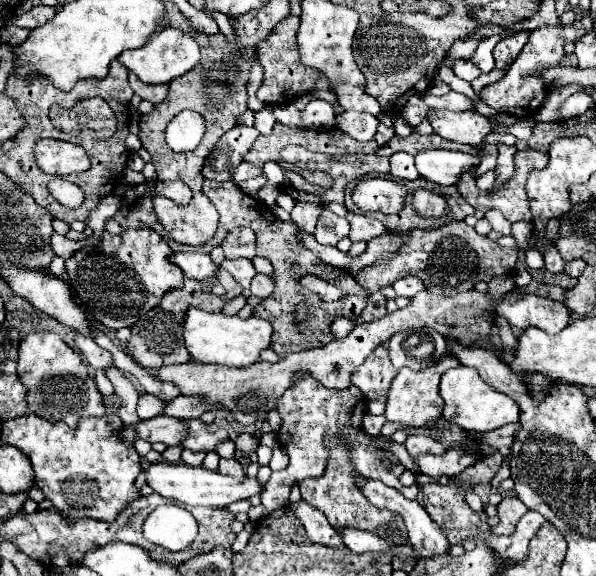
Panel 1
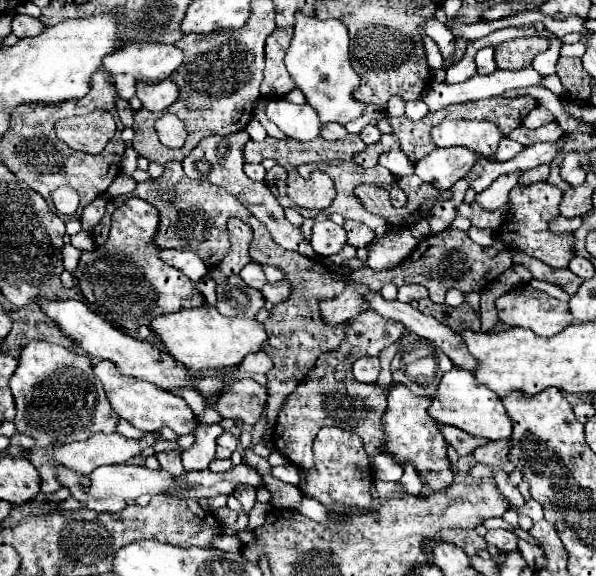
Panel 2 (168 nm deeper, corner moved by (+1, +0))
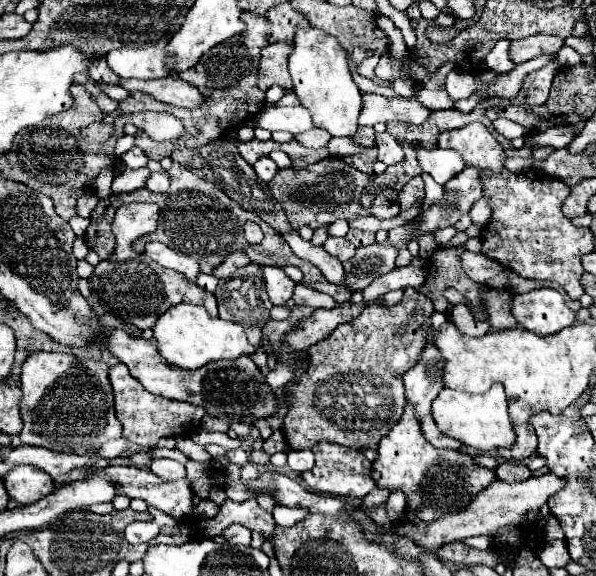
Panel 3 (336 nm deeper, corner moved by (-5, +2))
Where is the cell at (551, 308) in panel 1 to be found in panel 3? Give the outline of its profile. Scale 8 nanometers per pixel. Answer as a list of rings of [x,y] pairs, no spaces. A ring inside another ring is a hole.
[[[537,289],[515,295],[511,313],[521,329],[551,335],[575,323],[575,313],[567,307],[563,295],[553,289]]]

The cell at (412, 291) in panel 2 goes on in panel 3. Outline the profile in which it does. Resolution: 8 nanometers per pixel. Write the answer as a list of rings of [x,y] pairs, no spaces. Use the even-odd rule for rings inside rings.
[[[412,287],[405,288],[403,296],[402,301],[396,306],[417,306],[417,309],[411,307],[411,317],[407,313],[399,315],[395,309],[385,309],[381,305],[371,303],[363,309],[359,319],[339,325],[331,333],[331,337],[309,347],[309,357],[311,357],[309,371],[295,385],[291,385],[289,389],[291,411],[283,419],[285,441],[289,443],[293,451],[311,449],[319,441],[335,441],[335,443],[341,443],[353,449],[363,449],[363,447],[377,449],[381,437],[391,429],[393,423],[397,423],[407,403],[401,375],[417,363],[419,353],[425,347],[429,315],[433,313],[431,299],[417,293]]]

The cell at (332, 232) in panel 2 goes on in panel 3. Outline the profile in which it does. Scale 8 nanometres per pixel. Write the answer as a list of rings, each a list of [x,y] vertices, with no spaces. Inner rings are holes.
[[[329,237],[323,247],[325,247],[327,253],[331,253],[333,257],[337,257],[339,261],[349,261],[349,259],[353,257],[355,249],[357,249],[357,247],[355,247],[353,243],[349,243],[345,237]]]

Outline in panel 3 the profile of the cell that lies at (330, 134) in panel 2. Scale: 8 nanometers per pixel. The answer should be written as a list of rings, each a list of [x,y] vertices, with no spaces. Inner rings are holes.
[[[311,129],[311,131],[307,131],[307,133],[297,135],[295,139],[297,139],[297,141],[301,141],[301,145],[307,145],[307,147],[317,149],[317,147],[327,145],[331,137],[329,137],[329,133],[325,133],[325,129]]]

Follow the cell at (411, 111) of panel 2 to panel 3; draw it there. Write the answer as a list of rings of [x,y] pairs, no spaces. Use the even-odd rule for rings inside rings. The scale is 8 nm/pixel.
[[[363,93],[363,109],[359,115],[359,125],[375,125],[381,121],[409,121],[421,125],[429,117],[429,109],[425,105],[417,105],[413,99],[401,97],[381,97],[373,93]]]

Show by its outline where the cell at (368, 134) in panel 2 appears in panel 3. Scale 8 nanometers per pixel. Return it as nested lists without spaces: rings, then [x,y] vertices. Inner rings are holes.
[[[359,127],[357,133],[353,135],[353,141],[363,147],[373,147],[375,145],[375,129],[373,127]]]

